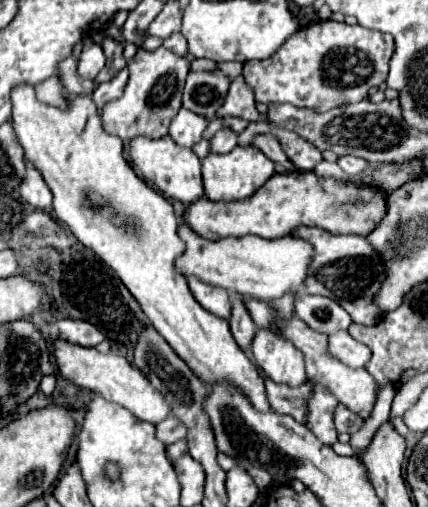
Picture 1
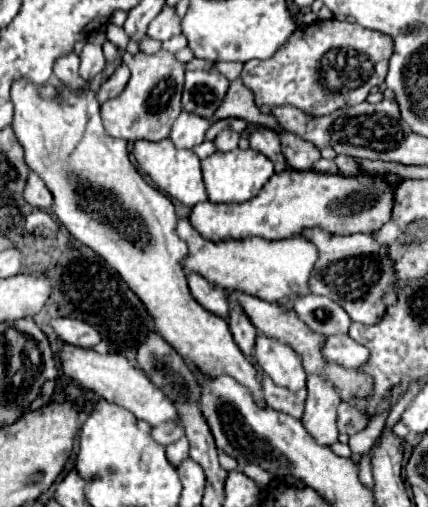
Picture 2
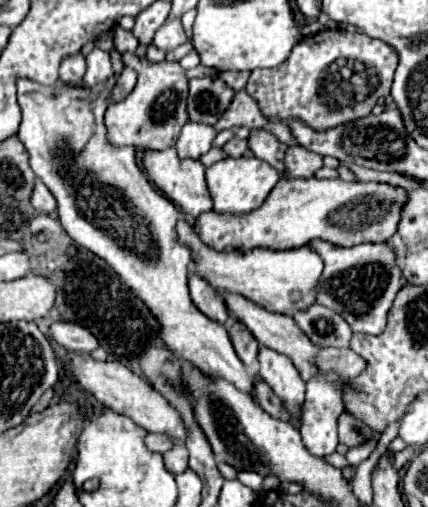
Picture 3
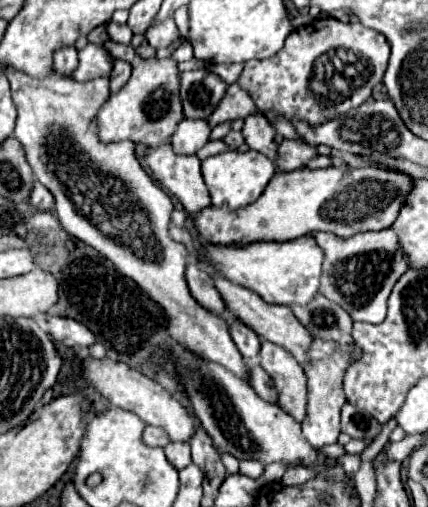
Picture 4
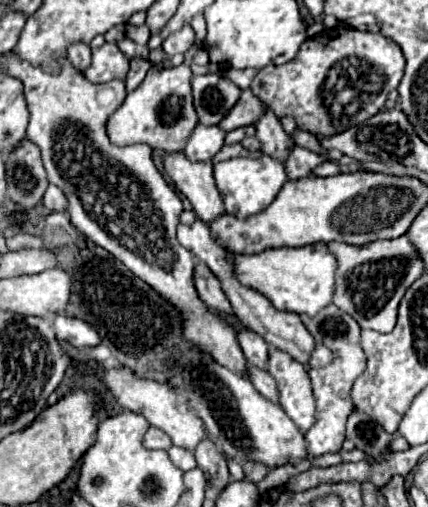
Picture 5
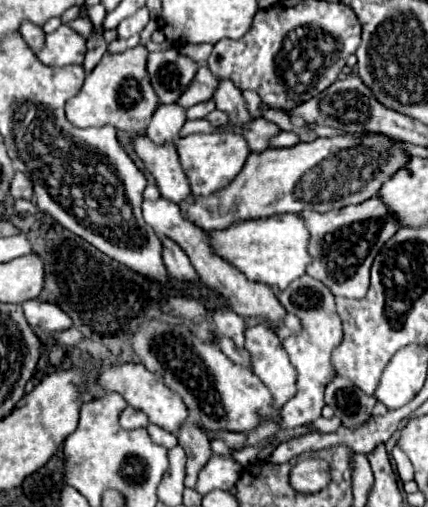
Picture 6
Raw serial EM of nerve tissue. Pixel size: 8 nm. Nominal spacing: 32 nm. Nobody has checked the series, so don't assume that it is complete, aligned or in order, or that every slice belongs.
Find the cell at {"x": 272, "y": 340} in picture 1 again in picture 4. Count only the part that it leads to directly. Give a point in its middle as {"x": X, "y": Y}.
{"x": 289, "y": 378}

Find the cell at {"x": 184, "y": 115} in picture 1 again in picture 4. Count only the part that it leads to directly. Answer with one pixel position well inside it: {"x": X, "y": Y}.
{"x": 191, "y": 135}

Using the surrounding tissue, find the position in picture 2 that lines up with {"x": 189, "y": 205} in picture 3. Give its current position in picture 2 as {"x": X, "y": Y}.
{"x": 186, "y": 198}

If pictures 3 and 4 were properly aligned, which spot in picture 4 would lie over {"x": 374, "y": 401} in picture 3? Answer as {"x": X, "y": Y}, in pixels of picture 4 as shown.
{"x": 375, "y": 390}

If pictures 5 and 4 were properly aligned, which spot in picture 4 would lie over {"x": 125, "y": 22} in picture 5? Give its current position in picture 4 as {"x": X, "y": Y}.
{"x": 109, "y": 20}

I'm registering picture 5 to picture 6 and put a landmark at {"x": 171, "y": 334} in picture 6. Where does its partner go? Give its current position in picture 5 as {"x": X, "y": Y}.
{"x": 196, "y": 357}

